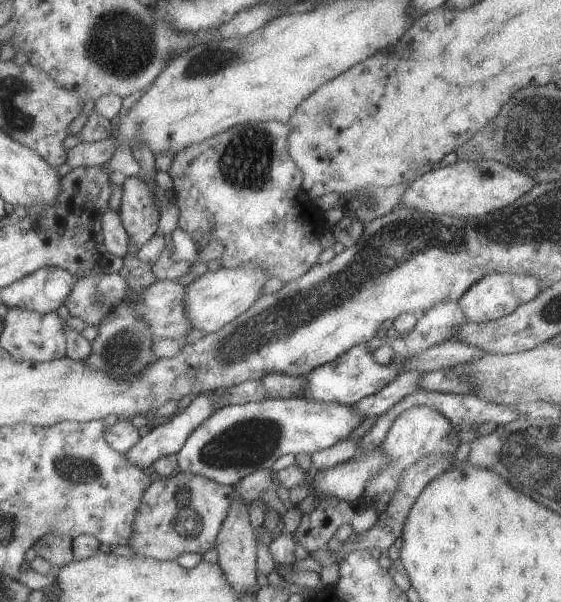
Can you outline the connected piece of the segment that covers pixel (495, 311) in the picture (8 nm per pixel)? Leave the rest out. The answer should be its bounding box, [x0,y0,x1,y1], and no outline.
[458,273,541,323]

